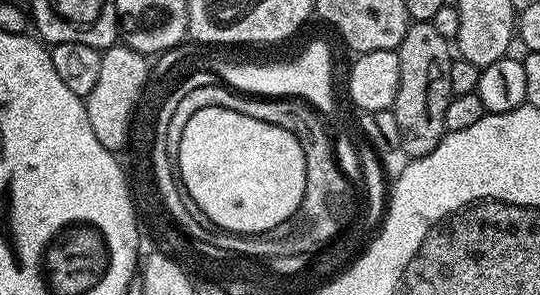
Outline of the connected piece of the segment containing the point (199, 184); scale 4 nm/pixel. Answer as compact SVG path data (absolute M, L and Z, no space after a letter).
M225 113L191 114L191 127L184 134L183 169L185 183L191 187L193 201L200 203L217 220L224 232L244 237L259 237L271 233L274 227L296 218L305 193L305 153L297 145L297 137L277 125L241 121L240 115Z

